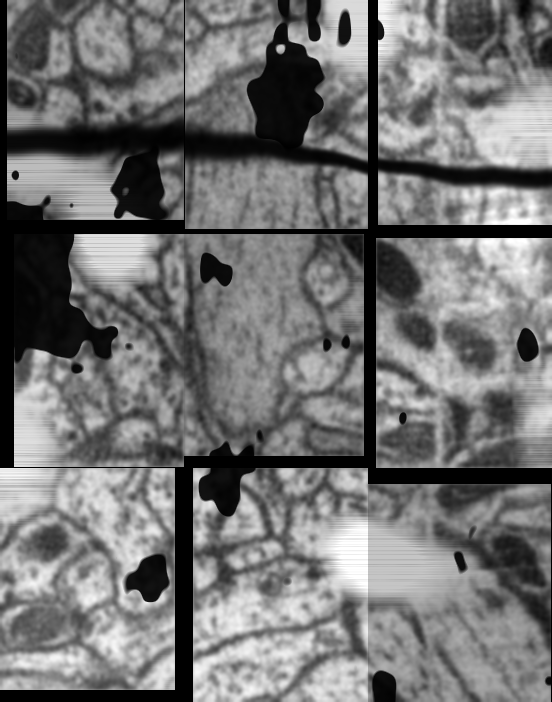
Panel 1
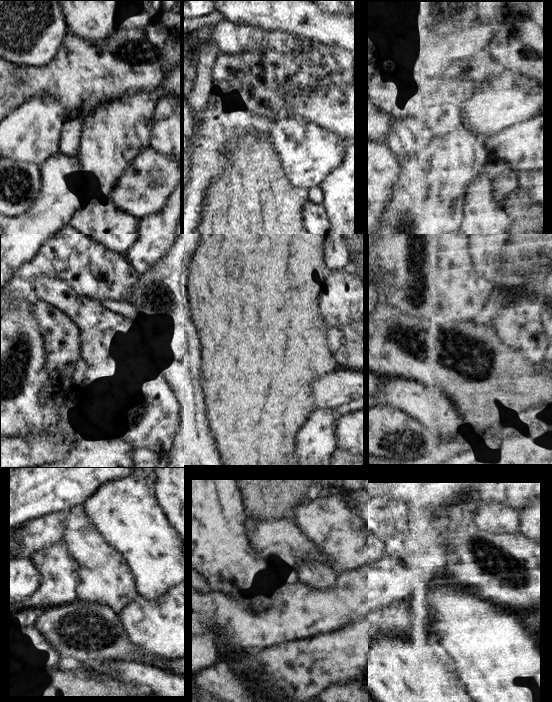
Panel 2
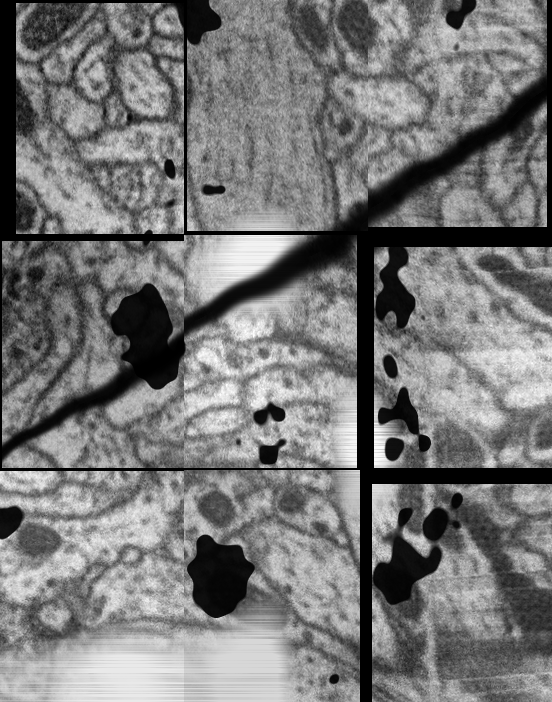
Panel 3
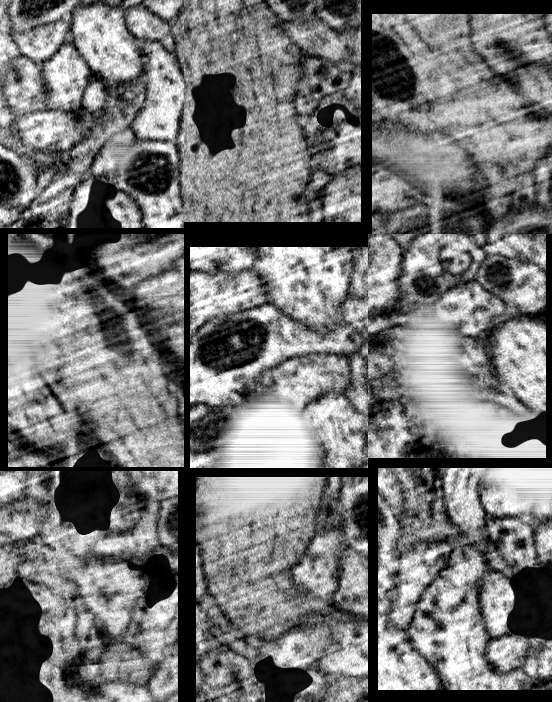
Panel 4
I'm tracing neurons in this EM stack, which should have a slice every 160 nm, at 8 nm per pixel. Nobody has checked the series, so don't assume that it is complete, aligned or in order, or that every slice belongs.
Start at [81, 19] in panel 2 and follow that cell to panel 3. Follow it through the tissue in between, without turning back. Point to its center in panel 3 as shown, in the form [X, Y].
[147, 94]

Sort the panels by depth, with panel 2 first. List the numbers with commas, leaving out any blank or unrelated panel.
2, 1, 4, 3

